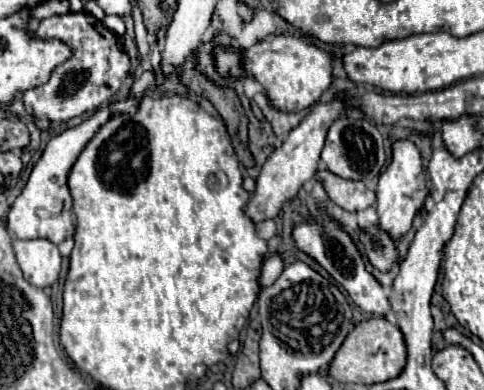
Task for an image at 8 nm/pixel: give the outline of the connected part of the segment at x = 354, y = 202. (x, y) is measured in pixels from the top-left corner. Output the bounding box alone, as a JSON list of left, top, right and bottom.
[317,170,375,212]

